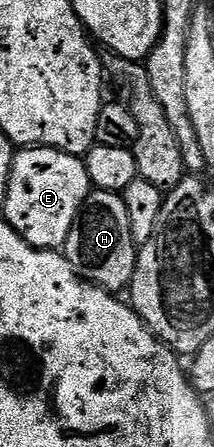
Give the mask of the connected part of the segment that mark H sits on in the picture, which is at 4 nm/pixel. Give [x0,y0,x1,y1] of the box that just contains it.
[63,191,139,294]

